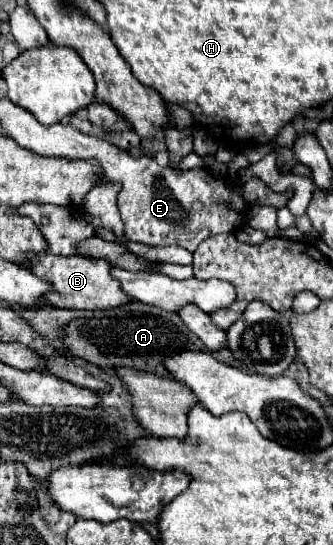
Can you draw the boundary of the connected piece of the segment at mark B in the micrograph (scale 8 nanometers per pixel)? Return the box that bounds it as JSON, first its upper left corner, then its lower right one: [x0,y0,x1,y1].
[28,253,132,311]

